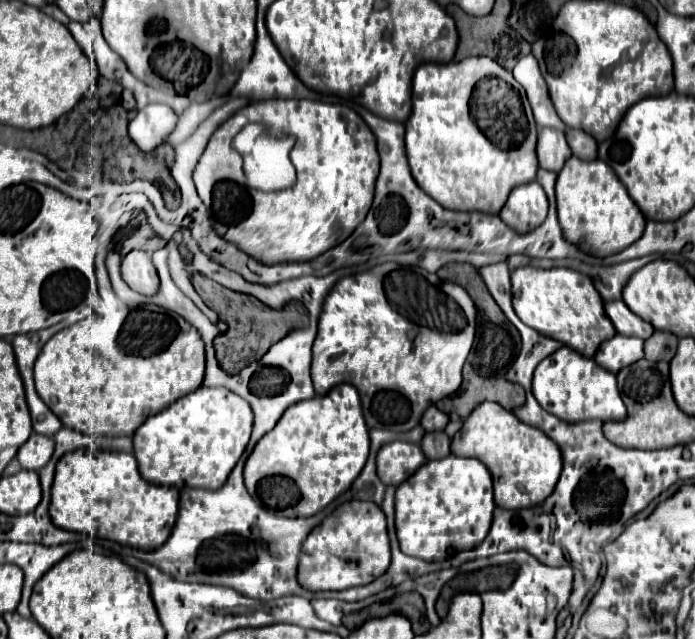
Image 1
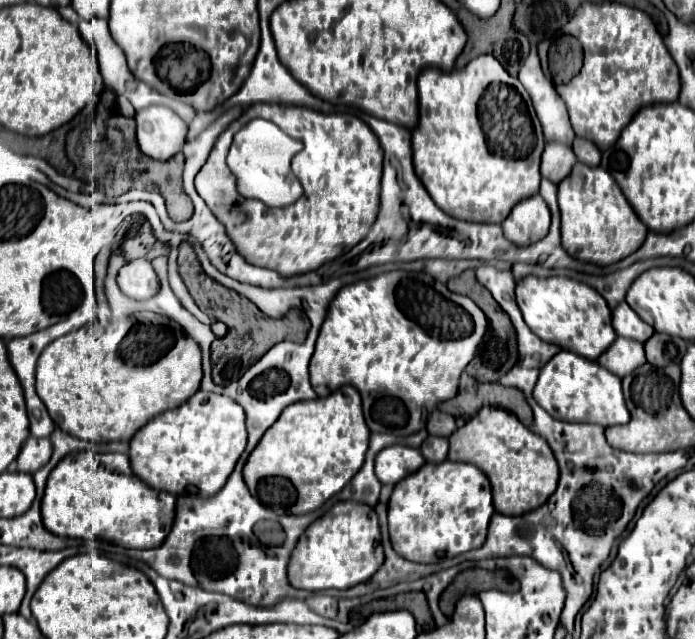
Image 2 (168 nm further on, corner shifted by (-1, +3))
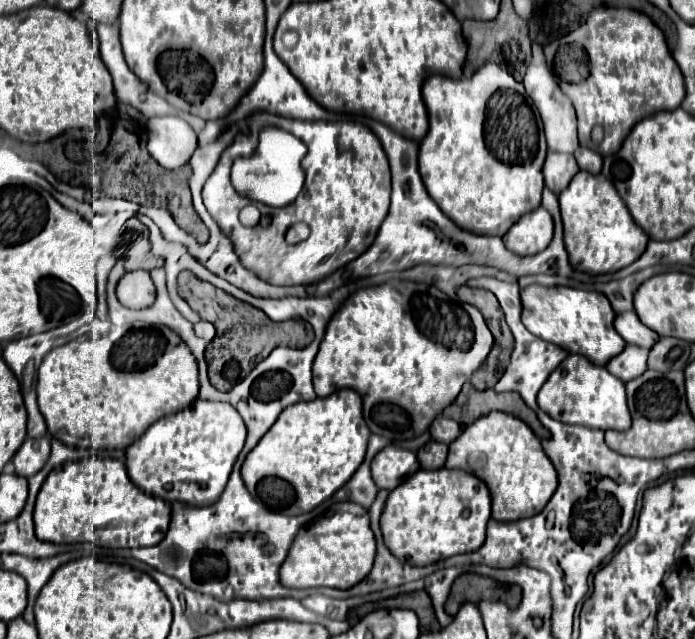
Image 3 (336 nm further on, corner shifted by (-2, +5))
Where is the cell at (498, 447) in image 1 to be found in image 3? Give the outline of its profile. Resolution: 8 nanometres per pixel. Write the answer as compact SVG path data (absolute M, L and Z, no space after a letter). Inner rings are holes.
M490 412L482 418L478 418L472 426L468 426L452 444L446 460L446 468L458 468L464 472L470 472L486 482L492 496L492 518L500 522L514 522L520 518L530 518L548 504L552 494L556 492L556 470L550 462L550 458L544 454L540 440L534 436L534 432L516 416L504 414L504 412Z

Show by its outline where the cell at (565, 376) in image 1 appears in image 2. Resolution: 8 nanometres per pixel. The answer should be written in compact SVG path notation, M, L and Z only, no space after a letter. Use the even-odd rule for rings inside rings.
M561 350L559 354L555 354L541 368L533 396L543 406L543 410L547 410L553 418L559 418L559 420L591 422L601 426L629 422L629 412L621 392L621 378L605 370L603 366L599 366L595 360L581 358L579 354L573 354L567 350Z

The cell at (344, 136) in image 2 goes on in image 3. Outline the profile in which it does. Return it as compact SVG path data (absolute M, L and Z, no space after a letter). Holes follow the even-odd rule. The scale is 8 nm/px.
M256 112L252 114L248 120L248 130L238 134L236 140L224 150L216 170L212 172L212 176L208 178L204 190L202 190L202 198L204 198L204 206L210 212L210 216L216 220L216 224L220 226L220 230L232 240L234 250L242 262L244 268L248 268L250 272L254 272L260 280L274 284L274 286L308 286L308 284L318 284L320 280L324 280L326 276L330 276L332 272L336 272L338 268L346 266L348 262L356 260L360 254L364 254L372 242L376 240L378 228L382 224L382 220L388 214L388 206L390 206L390 168L388 168L388 158L384 156L382 144L380 140L374 136L374 132L362 124L356 122L306 122L306 120L288 120L282 116L274 116L268 112ZM266 126L276 126L282 128L294 136L298 136L306 148L308 154L302 162L302 168L306 172L306 182L302 188L302 194L298 196L298 200L294 200L294 204L288 204L284 208L276 208L274 210L274 222L270 224L270 228L262 228L262 226L254 226L254 228L246 228L240 224L238 214L244 206L248 204L256 204L258 210L262 214L270 214L272 216L272 208L260 202L254 202L246 196L238 196L238 192L234 192L234 186L230 184L230 164L238 158L238 156L250 156L250 152L254 150L254 144L258 144L258 132ZM294 222L306 222L312 230L310 238L300 242L300 244L288 244L284 240L286 230L294 224Z

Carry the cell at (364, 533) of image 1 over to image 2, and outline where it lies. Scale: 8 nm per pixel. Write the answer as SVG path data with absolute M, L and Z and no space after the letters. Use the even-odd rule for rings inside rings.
M339 502L335 504L323 518L315 520L299 538L289 566L289 582L295 588L303 590L347 590L349 586L367 582L385 560L381 550L381 532L379 520L373 506L365 506L365 502Z

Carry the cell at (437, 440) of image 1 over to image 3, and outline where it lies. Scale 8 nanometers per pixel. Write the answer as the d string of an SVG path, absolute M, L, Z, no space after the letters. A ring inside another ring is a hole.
M434 440L424 444L416 452L420 468L442 468L446 462L446 454L448 454L448 446L442 442L434 442Z

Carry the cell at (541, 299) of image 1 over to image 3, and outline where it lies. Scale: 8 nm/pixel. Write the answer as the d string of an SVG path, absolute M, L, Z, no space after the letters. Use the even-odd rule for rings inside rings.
M530 286L522 290L522 324L526 324L534 336L558 344L570 354L586 356L592 364L606 366L606 360L622 352L626 346L622 336L612 326L614 316L616 314L608 298L600 292L570 292L566 288L542 286Z

